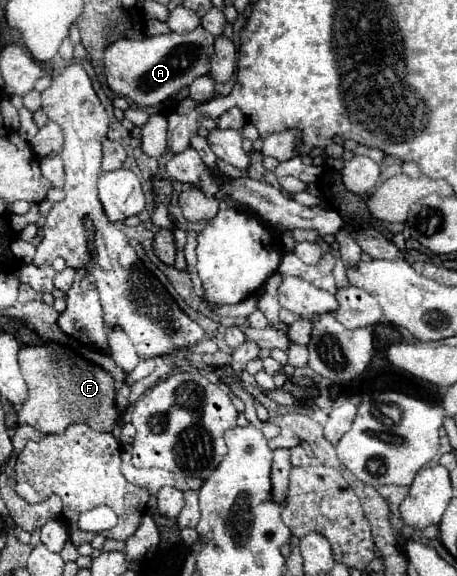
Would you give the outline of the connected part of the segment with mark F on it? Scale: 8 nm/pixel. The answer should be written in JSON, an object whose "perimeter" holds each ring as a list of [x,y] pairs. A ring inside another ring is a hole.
{"perimeter":[[[47,342],[41,346],[25,346],[19,350],[21,374],[29,386],[29,398],[17,412],[19,424],[29,424],[43,434],[61,434],[73,422],[89,424],[95,430],[111,430],[119,412],[115,404],[113,376],[105,372],[101,366],[83,362],[79,356],[73,358],[71,362],[73,368],[67,368],[69,354],[65,352],[67,348],[63,348],[57,342]],[[61,356],[67,356],[67,358],[61,358]],[[61,378],[65,380],[63,384],[61,384]]]}

